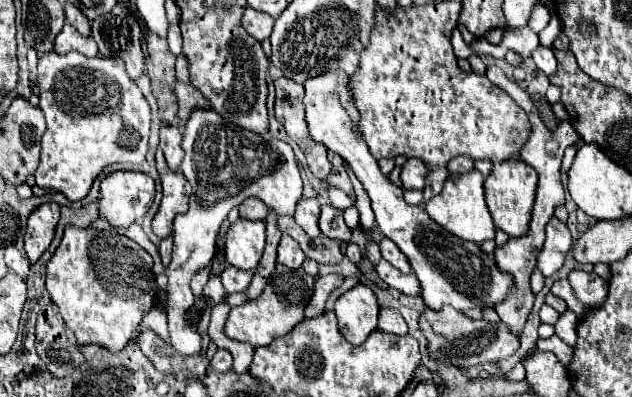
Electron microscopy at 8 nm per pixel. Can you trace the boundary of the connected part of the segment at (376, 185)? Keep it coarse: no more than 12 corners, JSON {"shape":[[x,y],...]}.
{"shape":[[349,75],[305,81],[309,133],[339,153],[429,309],[493,307],[513,287],[477,243],[407,205],[351,125]]}

